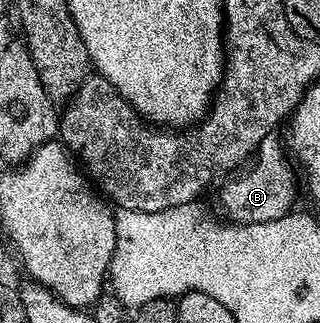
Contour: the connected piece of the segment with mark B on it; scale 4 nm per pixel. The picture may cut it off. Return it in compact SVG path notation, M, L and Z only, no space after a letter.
M277 131L269 132L264 142L260 142L258 151L249 165L250 172L239 171L221 185L223 188L218 192L218 204L222 207L221 215L227 221L240 224L267 224L276 218L289 216L295 207L294 199L298 196L297 190L294 189L296 168L283 141L282 144L278 141L278 135Z

